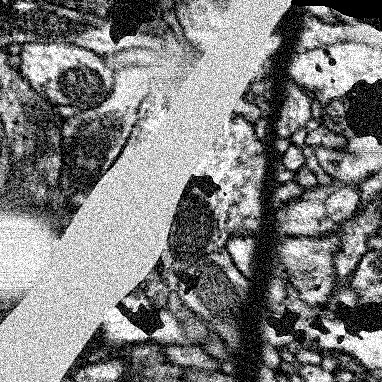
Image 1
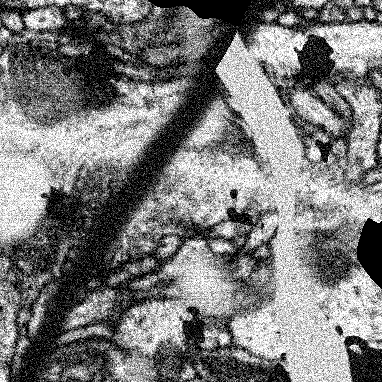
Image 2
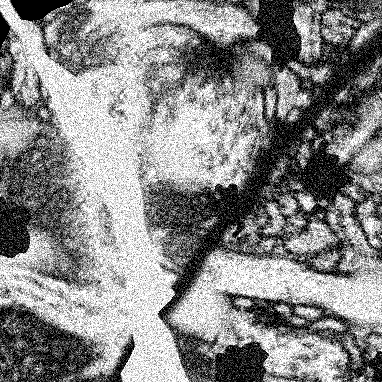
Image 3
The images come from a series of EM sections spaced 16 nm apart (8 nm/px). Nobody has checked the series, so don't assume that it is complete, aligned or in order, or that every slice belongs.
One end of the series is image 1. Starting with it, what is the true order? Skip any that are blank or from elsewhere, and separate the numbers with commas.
1, 2, 3

